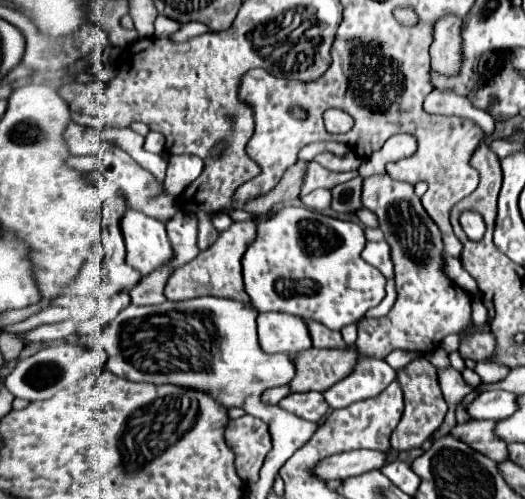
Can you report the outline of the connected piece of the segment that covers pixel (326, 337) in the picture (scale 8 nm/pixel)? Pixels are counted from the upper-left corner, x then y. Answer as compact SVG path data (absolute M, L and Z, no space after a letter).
M305 320L305 324L309 326L309 336L313 342L313 348L343 348L345 342L341 338L341 332L329 330L327 326L321 326L319 322L313 320Z

